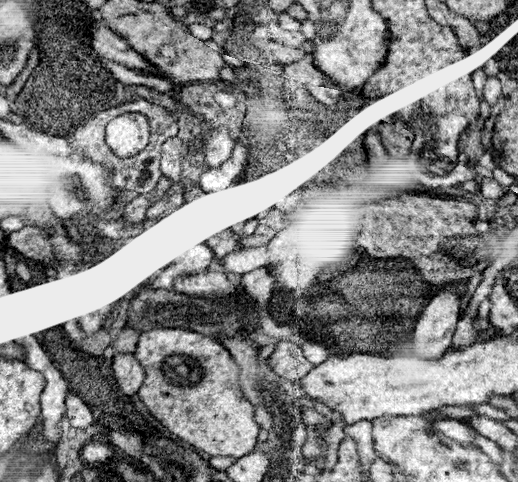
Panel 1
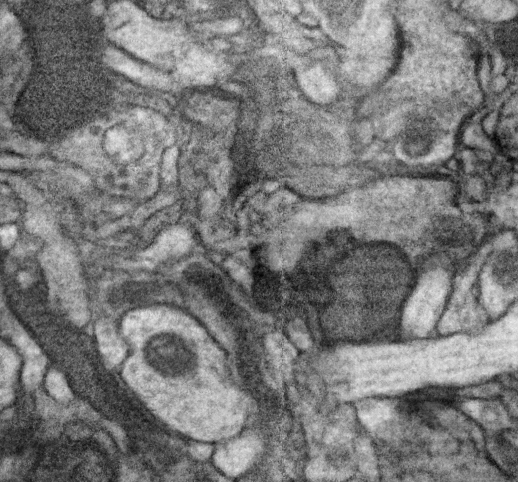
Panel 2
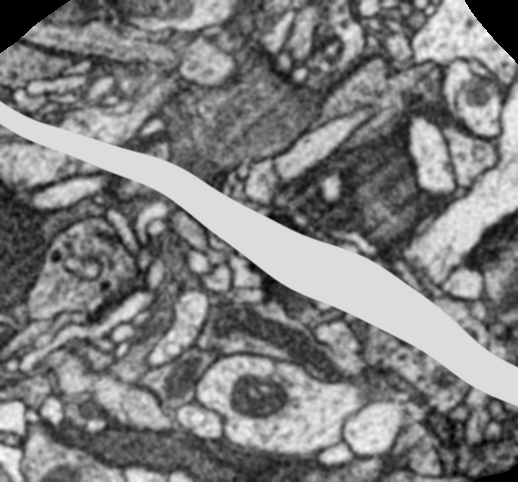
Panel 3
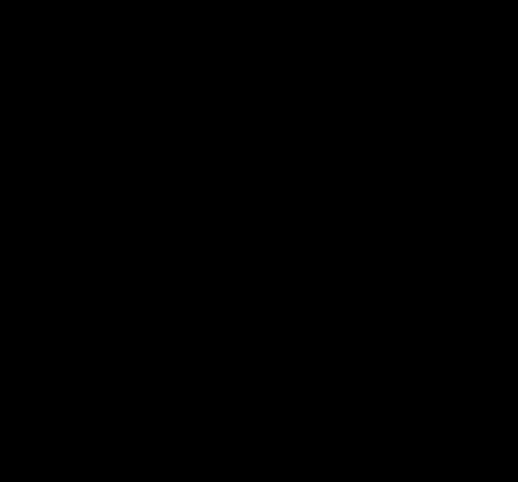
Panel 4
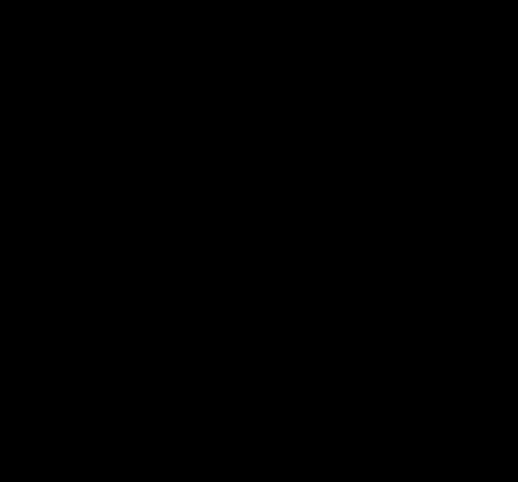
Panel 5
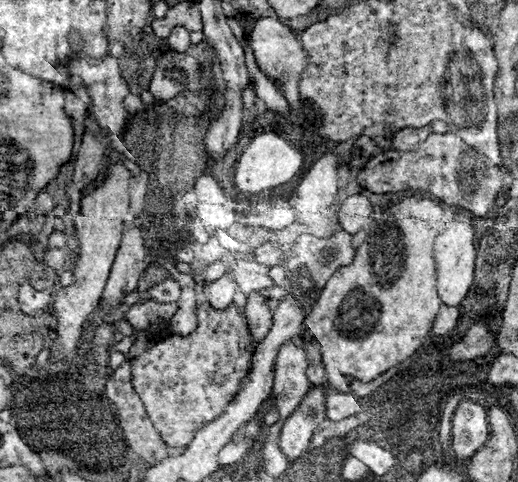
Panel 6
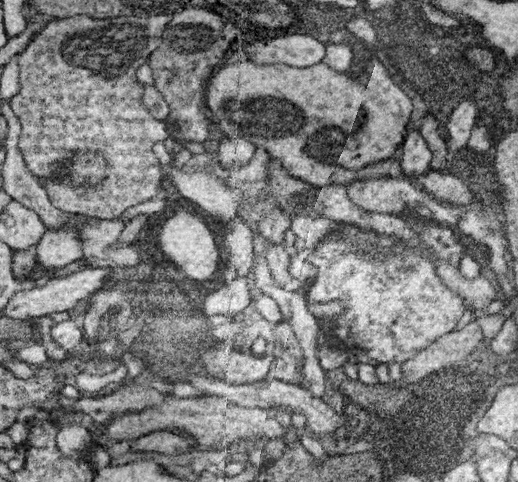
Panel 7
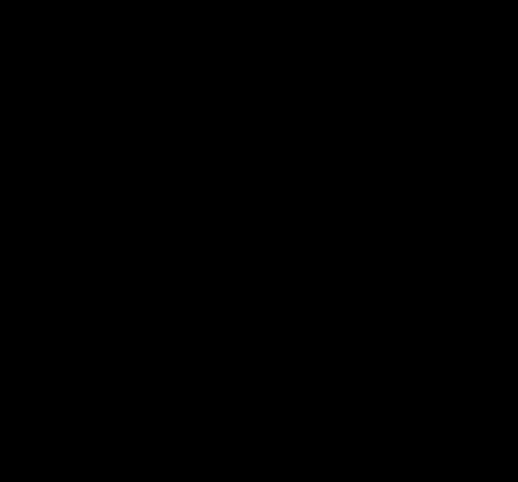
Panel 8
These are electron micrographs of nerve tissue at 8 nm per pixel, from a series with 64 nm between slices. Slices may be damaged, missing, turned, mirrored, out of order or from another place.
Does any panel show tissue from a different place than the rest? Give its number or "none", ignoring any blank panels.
none

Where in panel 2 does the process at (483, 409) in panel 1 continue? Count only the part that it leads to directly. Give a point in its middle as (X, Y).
(494, 389)

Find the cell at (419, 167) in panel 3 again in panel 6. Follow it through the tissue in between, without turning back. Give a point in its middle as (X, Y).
(279, 52)

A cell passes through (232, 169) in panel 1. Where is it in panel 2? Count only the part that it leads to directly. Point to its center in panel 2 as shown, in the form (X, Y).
(209, 202)

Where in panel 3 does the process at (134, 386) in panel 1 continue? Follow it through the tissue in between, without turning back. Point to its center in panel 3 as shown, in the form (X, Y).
(206, 425)

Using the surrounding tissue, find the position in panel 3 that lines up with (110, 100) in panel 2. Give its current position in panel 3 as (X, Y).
(48, 238)

